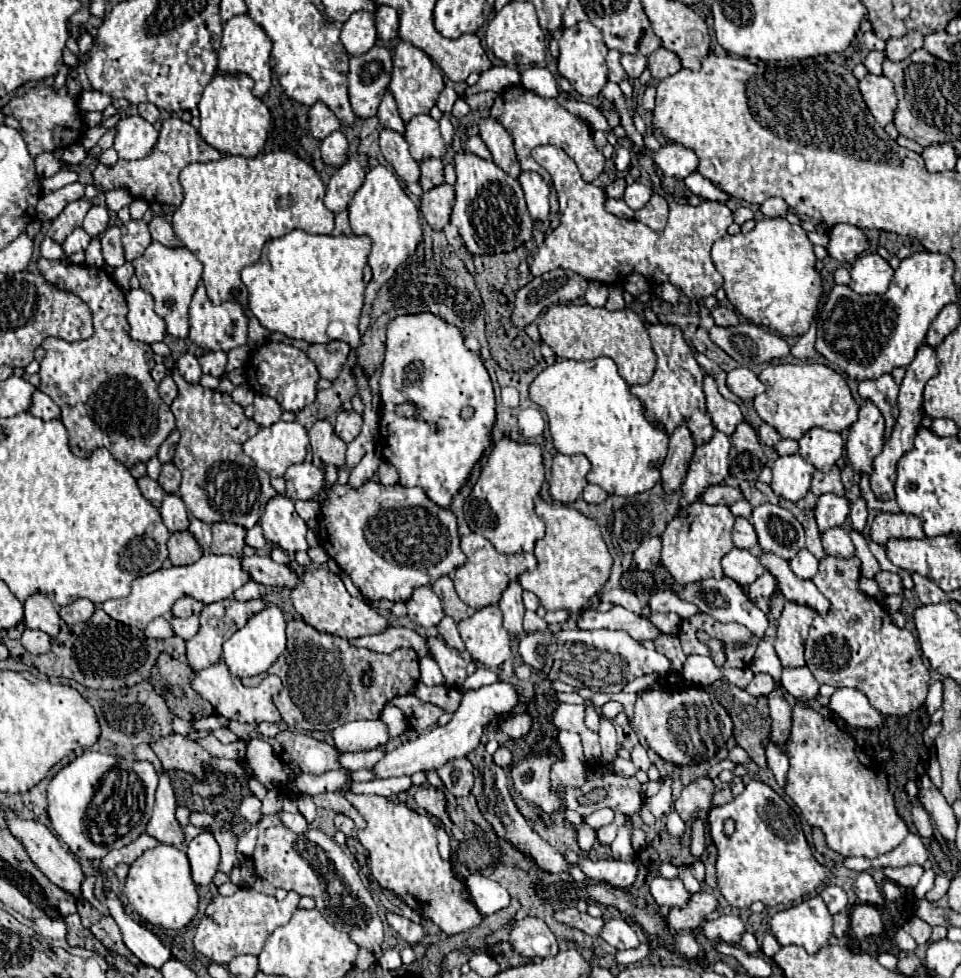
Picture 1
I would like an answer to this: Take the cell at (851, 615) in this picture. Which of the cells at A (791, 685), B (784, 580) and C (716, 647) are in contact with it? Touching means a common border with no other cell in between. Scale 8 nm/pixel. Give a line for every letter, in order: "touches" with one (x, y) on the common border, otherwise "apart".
A: touches (812, 674)
B: touches (824, 597)
C: apart

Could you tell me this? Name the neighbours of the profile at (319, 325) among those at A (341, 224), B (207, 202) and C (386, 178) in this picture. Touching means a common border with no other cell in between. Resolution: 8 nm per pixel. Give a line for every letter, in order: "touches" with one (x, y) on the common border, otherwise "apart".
A: touches (341, 233)
B: touches (261, 251)
C: touches (361, 310)

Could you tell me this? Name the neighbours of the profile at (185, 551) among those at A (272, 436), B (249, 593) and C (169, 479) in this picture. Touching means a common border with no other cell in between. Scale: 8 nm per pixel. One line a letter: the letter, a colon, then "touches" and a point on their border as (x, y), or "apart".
A: apart
B: apart
C: apart

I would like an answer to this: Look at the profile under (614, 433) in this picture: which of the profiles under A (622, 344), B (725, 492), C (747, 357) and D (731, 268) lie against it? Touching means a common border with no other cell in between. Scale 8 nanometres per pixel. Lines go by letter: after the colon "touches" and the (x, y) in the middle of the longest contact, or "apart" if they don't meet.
A: touches (599, 357)
B: apart
C: apart
D: apart

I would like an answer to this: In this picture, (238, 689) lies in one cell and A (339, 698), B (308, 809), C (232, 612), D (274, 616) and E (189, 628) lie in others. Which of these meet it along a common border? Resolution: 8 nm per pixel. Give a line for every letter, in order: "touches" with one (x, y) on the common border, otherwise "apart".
A: touches (277, 708)
B: apart
C: touches (207, 667)
D: touches (228, 670)
E: apart

